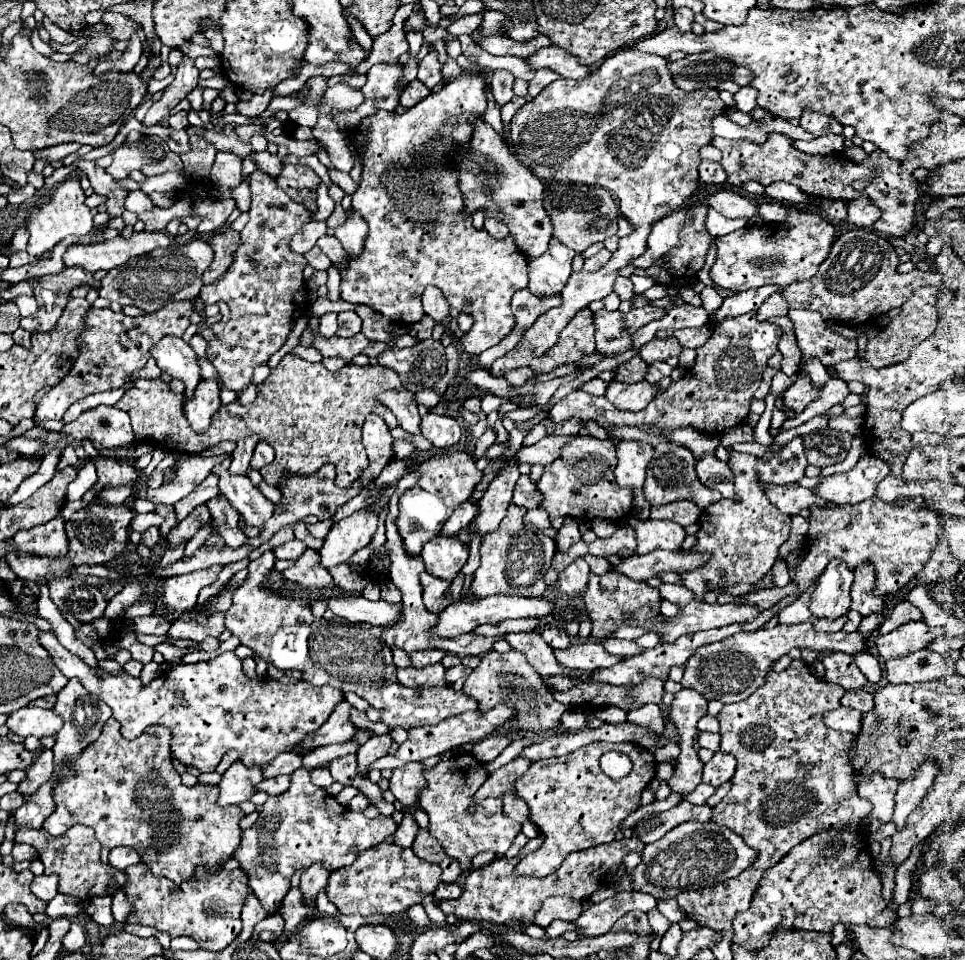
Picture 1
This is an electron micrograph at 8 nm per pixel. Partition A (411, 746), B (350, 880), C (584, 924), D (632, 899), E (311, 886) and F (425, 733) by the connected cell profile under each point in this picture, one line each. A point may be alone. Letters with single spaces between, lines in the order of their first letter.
A F
B
C D
E

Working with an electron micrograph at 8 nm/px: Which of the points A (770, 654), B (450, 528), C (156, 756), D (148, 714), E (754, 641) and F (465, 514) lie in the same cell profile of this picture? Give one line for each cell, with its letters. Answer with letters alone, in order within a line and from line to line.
A E
B F
C
D

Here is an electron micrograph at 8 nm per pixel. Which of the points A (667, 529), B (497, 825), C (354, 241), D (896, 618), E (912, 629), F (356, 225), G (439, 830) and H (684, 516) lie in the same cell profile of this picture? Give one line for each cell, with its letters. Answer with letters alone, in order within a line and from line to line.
A
B G
C F
D
E
H

